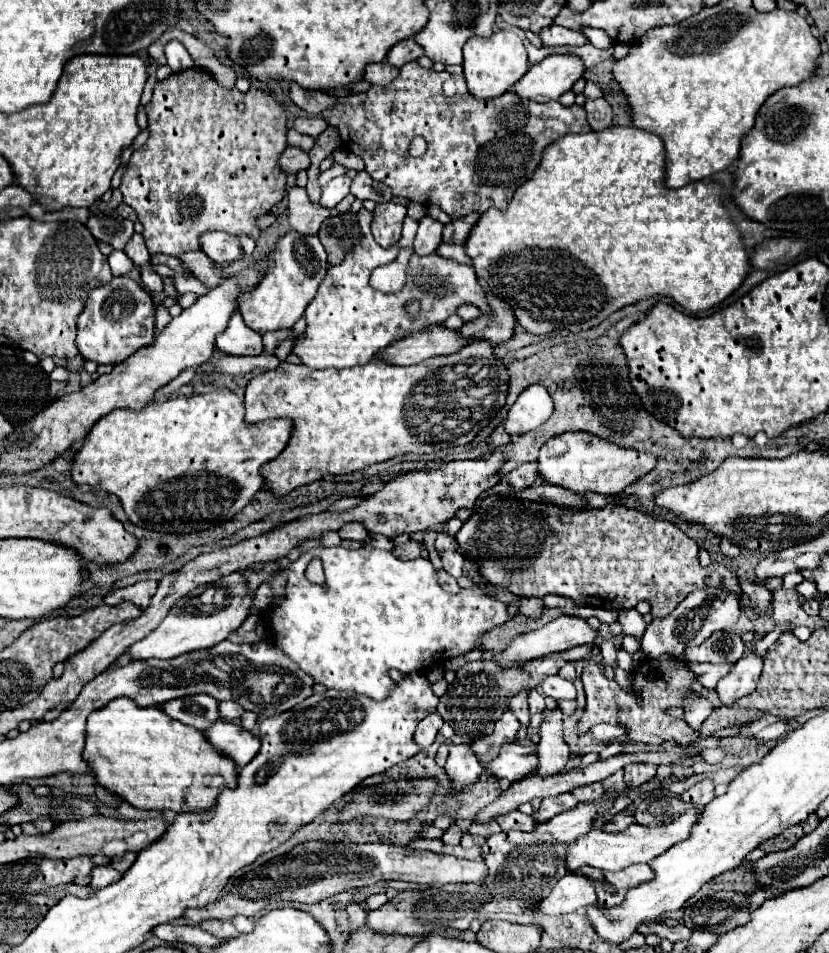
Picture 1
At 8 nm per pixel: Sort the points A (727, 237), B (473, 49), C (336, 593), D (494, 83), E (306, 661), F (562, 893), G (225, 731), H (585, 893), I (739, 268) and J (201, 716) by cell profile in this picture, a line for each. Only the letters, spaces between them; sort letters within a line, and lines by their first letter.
A I
B D
C E
F H
G
J

